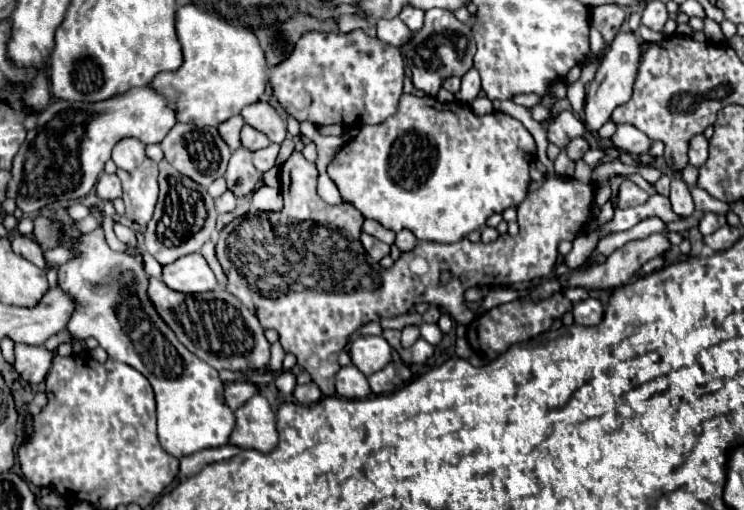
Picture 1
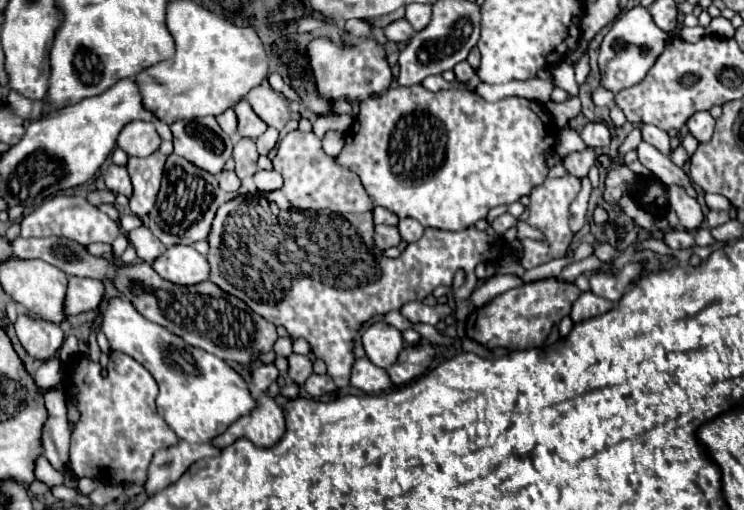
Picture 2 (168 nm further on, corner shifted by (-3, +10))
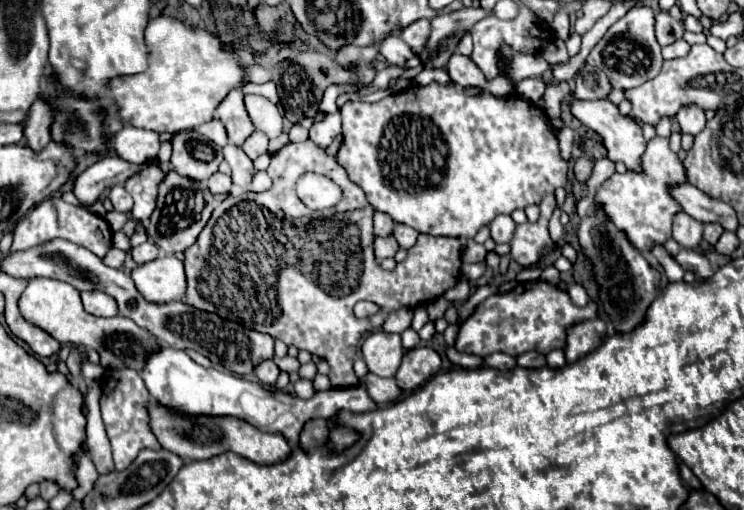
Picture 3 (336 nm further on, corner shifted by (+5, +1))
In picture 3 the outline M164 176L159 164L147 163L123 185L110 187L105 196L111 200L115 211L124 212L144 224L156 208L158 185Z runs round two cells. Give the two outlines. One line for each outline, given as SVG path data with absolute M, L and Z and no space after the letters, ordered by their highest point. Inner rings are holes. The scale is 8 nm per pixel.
M147 163L143 168L126 180L123 187L133 198L133 208L129 217L144 224L149 221L156 208L158 185L165 174L159 164Z
M116 185L109 188L109 191L106 192L105 196L113 205L113 209L117 212L124 212L124 214L129 215L129 212L133 208L133 198L128 194L123 187L123 185Z

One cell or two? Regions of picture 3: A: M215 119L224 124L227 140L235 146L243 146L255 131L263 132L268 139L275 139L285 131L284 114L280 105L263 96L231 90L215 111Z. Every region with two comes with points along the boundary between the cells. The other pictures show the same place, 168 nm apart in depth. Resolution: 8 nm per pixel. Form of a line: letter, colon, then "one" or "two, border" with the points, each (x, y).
A: two, border (244, 95), (242, 99), (244, 107), (255, 130)

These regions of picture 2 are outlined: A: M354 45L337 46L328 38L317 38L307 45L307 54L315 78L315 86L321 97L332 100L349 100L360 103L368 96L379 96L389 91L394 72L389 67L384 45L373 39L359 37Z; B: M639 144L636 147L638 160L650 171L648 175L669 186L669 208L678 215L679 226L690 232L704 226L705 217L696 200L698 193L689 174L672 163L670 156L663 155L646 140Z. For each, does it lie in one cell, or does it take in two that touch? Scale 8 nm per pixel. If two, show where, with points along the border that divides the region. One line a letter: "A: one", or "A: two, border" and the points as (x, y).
A: one
B: two, border (669, 186), (677, 184), (687, 194), (695, 198)

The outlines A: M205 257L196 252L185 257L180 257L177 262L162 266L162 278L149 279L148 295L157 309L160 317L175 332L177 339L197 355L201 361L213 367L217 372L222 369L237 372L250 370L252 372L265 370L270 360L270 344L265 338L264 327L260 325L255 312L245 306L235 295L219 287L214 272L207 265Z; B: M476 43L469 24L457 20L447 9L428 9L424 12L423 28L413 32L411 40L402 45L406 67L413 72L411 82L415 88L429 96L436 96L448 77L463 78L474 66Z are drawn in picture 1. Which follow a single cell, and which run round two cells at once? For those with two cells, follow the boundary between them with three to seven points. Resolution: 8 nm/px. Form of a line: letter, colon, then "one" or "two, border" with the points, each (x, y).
A: two, border (162, 278), (162, 281), (167, 286), (181, 293), (203, 293), (219, 288)
B: one

